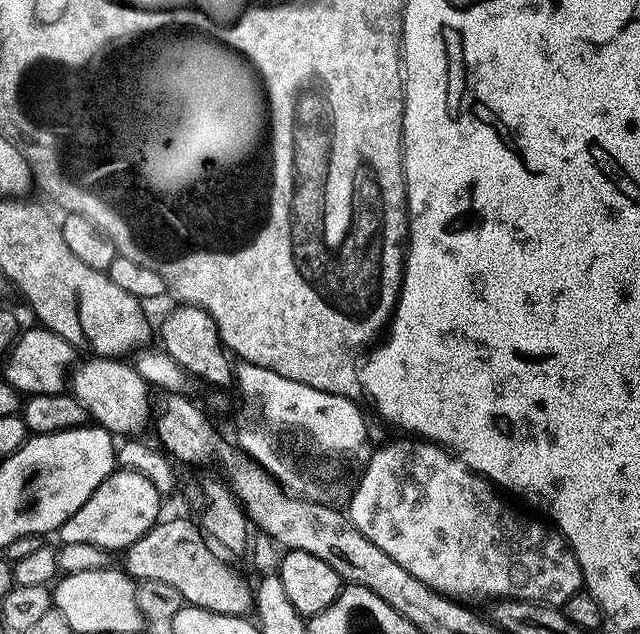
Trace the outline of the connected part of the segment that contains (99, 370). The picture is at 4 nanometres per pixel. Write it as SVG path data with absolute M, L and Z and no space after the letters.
M93 357L93 358L90 358L90 360L91 360L90 363L83 364L84 362L82 362L80 366L78 366L76 370L72 372L71 393L73 394L73 396L77 398L80 401L80 403L82 403L83 406L85 406L86 409L89 410L90 416L92 416L92 418L96 420L96 422L100 424L100 426L104 427L106 431L112 433L114 436L117 436L117 437L120 437L120 435L127 435L123 437L143 436L141 434L144 433L145 426L147 426L148 423L150 426L150 423L151 423L151 415L149 419L149 393L151 393L151 386L149 385L149 383L146 380L144 380L143 377L141 377L139 373L136 372L136 369L128 362L122 361L120 359L103 359L100 357Z

